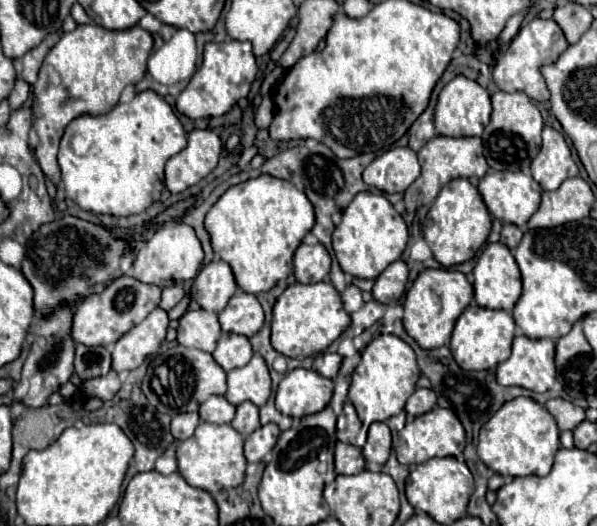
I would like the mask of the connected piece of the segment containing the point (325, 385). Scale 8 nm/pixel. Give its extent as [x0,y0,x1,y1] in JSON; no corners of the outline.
[275,368,333,416]

